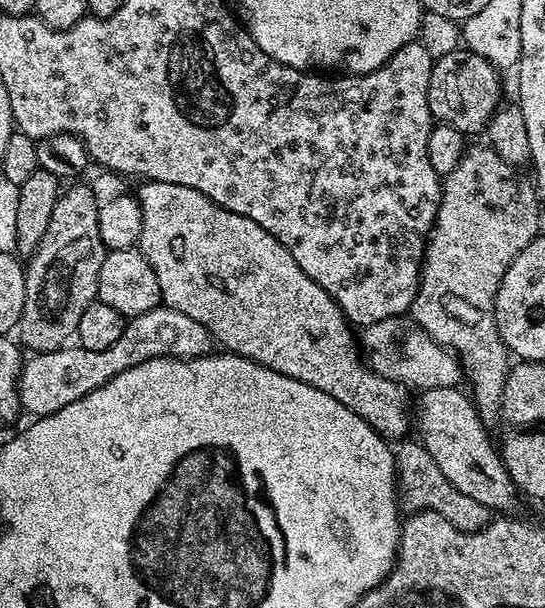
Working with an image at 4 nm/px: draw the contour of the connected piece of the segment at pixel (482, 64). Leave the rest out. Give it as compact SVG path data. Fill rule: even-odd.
M458 49L434 60L429 77L429 109L432 120L445 125L453 125L453 129L464 133L482 132L493 117L495 110L501 106L502 99L499 98L503 95L503 87L499 84L499 75L500 72L485 57L466 49Z

